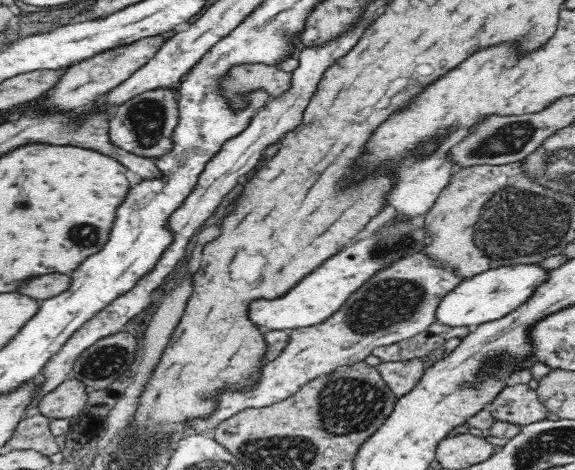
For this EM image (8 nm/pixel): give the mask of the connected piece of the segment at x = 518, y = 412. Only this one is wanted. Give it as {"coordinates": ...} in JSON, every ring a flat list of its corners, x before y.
{"coordinates":[[528,383,506,386,488,406,494,420,512,424,530,424,546,419,547,408,538,399,537,392]]}

